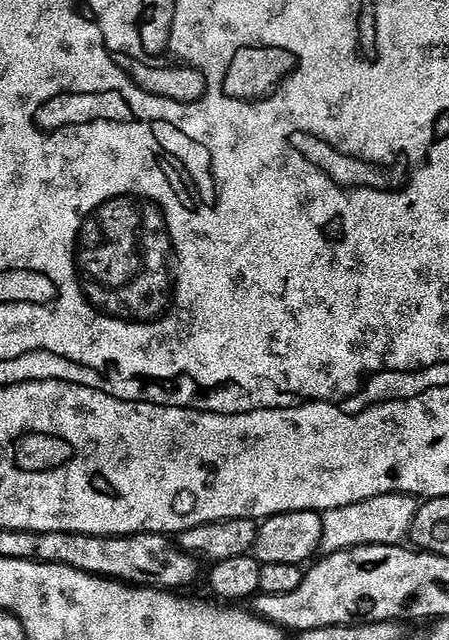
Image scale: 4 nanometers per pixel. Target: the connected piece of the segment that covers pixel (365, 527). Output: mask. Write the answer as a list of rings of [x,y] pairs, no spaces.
[[[388,493],[372,497],[347,507],[328,510],[323,516],[323,539],[320,552],[328,555],[340,549],[354,549],[364,545],[400,545],[419,521],[418,498],[407,493]]]

